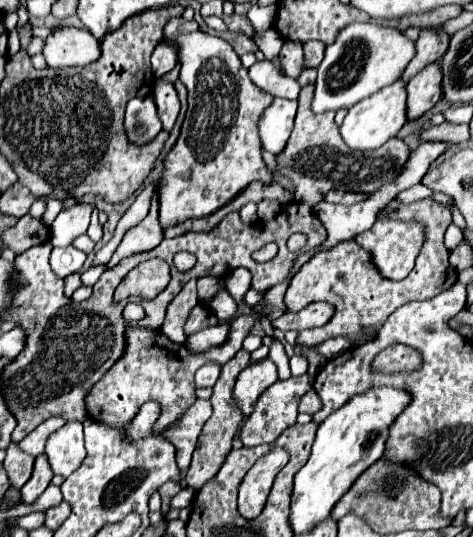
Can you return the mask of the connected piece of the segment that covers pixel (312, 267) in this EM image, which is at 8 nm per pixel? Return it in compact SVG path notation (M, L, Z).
M395 198L379 212L379 218L395 218L395 220L423 224L425 242L421 246L413 272L401 282L391 282L391 280L383 278L372 264L369 252L366 250L366 254L363 254L364 251L355 240L345 240L329 250L317 252L309 262L305 262L305 266L301 266L301 270L291 280L291 284L285 292L285 304L287 304L289 312L295 313L312 302L323 300L335 308L335 314L323 328L305 330L297 342L315 346L315 344L325 342L335 336L347 336L347 338L353 338L353 346L361 346L371 340L371 336L367 340L361 340L363 332L365 330L379 332L381 324L385 324L385 320L399 306L411 302L411 300L433 298L445 290L447 268L449 268L449 248L445 246L445 230L451 222L451 212L445 206L441 206L439 202L435 202L433 198L417 200L411 204L405 204Z

